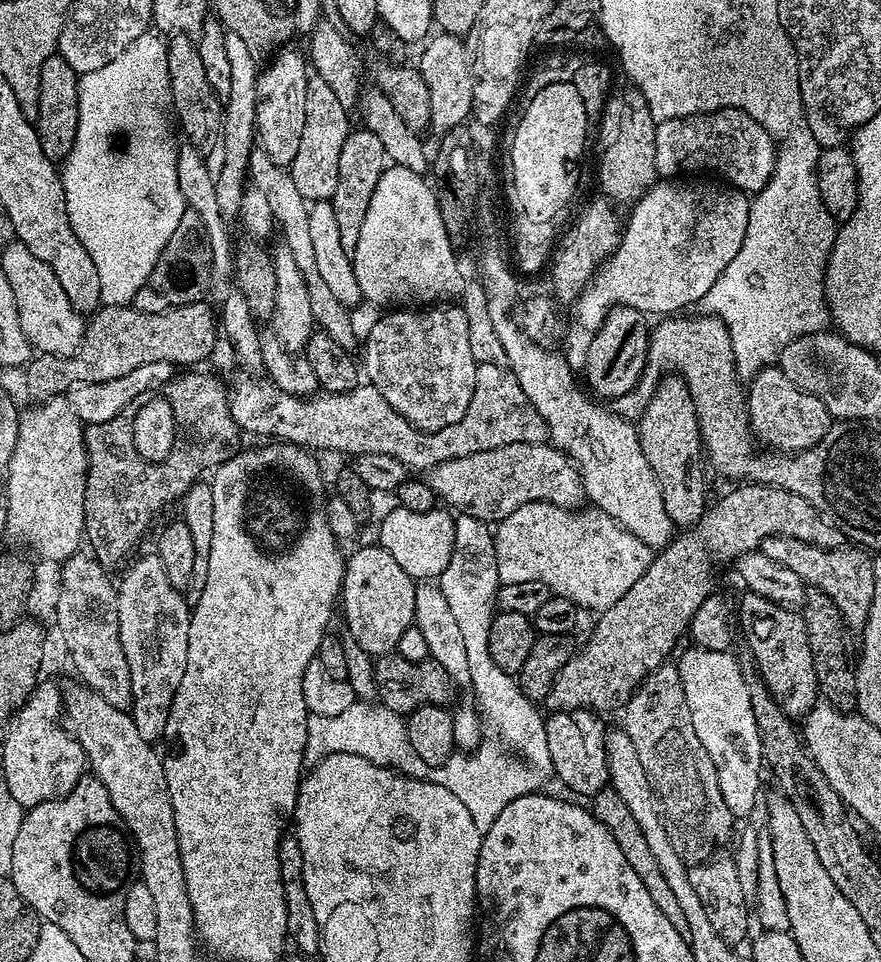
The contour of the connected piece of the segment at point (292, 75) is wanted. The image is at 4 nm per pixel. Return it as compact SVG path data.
M280 50L256 77L256 138L271 161L284 169L291 169L298 142L302 139L302 125L306 122L306 86L310 75L305 57L296 52Z

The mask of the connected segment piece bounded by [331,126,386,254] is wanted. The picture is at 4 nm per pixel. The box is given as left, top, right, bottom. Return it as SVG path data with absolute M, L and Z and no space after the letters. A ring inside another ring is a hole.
M363 126L357 128L357 132L356 129L349 131L346 142L342 142L342 154L338 157L338 187L331 199L334 219L338 222L338 230L342 237L342 250L349 254L356 249L358 234L362 234L366 210L370 210L370 198L374 198L374 186L378 186L378 178L386 167L384 147L378 139L378 134Z

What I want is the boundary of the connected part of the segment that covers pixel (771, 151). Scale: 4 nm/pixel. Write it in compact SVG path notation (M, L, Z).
M720 108L717 112L704 112L701 116L661 119L656 126L654 162L657 173L664 178L712 171L731 187L745 194L755 194L761 192L772 177L776 165L776 144L768 131L741 108Z

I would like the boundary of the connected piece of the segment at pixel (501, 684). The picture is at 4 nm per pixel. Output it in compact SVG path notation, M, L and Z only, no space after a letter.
M464 628L463 645L466 646L470 682L488 731L476 752L453 754L445 764L429 768L418 754L414 754L414 746L410 746L403 715L385 708L380 702L357 702L350 710L342 710L342 714L309 715L305 761L315 762L330 754L358 754L358 758L390 768L401 776L415 776L417 780L446 786L446 790L470 810L470 818L474 818L474 826L478 826L480 833L488 832L490 826L494 826L494 818L498 818L514 798L539 793L543 789L540 787L554 776L550 746L546 746L545 717L540 716L536 709L539 707L520 692L517 677L502 670L502 666L490 658L489 644L490 632L484 632L484 628Z

